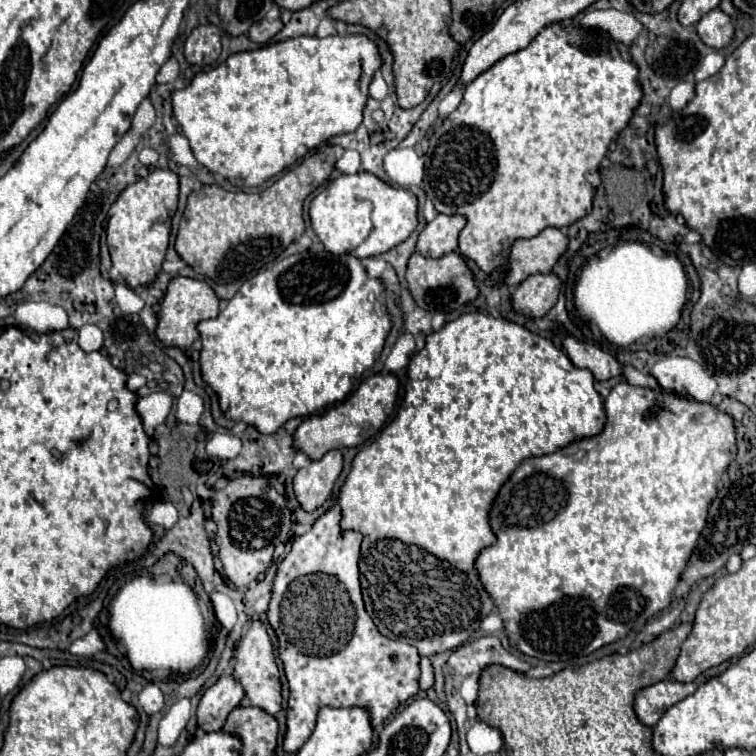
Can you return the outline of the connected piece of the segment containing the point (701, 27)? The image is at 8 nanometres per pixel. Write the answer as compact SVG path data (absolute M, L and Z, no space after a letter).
M714 9L708 15L704 15L698 21L696 31L704 39L704 43L708 43L714 49L728 47L732 43L732 39L734 39L734 23L720 9Z

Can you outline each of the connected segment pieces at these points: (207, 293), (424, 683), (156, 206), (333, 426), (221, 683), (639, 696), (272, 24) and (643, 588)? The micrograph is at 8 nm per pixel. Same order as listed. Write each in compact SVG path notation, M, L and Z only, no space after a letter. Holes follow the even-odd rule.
M174 277L168 283L166 295L160 303L156 337L168 347L186 349L200 337L198 329L196 329L198 323L206 321L206 319L216 319L218 313L220 313L220 299L208 283L198 281L198 279L188 279L188 277Z
M422 657L420 661L420 669L422 669L422 675L420 675L420 689L430 689L434 685L434 669L432 669L432 663L428 657Z
M154 169L148 177L138 179L134 185L128 185L120 193L118 201L110 207L110 217L106 223L106 243L112 257L112 267L128 287L148 287L162 271L172 229L170 219L178 205L178 193L178 175L170 169Z
M376 373L368 377L346 401L304 419L304 423L296 429L296 449L304 451L312 461L316 461L322 459L330 449L362 445L364 441L372 439L388 421L388 417L394 413L398 389L400 389L400 381L394 373L386 373L386 375Z
M224 675L220 677L200 699L198 705L198 725L204 731L220 731L224 727L224 721L228 713L240 705L244 699L244 689L242 685L234 679L234 675Z
M700 675L692 683L680 683L674 679L664 679L660 683L654 683L646 689L638 691L636 693L636 715L638 715L638 719L644 725L654 727L660 721L660 717L664 715L664 711L668 711L672 705L676 705L682 699L686 699L688 695L692 695L706 681L708 681L706 675Z
M262 19L260 23L254 23L248 31L248 37L254 41L254 43L268 43L280 29L282 29L282 21L276 19L276 21L266 21Z
M620 381L604 399L604 409L608 421L600 435L576 441L550 455L530 457L512 473L512 477L500 489L490 511L490 525L496 533L496 543L486 547L476 559L478 575L504 619L510 645L516 647L520 653L536 657L540 661L572 661L576 657L590 655L604 645L624 639L630 631L642 629L648 619L668 609L668 605L674 599L674 591L682 579L682 573L688 565L688 559L694 553L698 537L706 527L708 509L712 505L712 499L716 499L718 495L720 477L726 473L730 461L736 455L734 421L728 413L718 411L714 405L698 403L694 399L684 399L674 393L634 387L626 381ZM578 451L584 451L580 459L576 457Z

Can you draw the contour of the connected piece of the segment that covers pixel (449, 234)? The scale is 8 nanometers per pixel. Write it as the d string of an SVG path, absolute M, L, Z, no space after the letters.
M438 215L420 233L416 249L424 257L444 257L458 249L458 235L466 227L462 215Z

